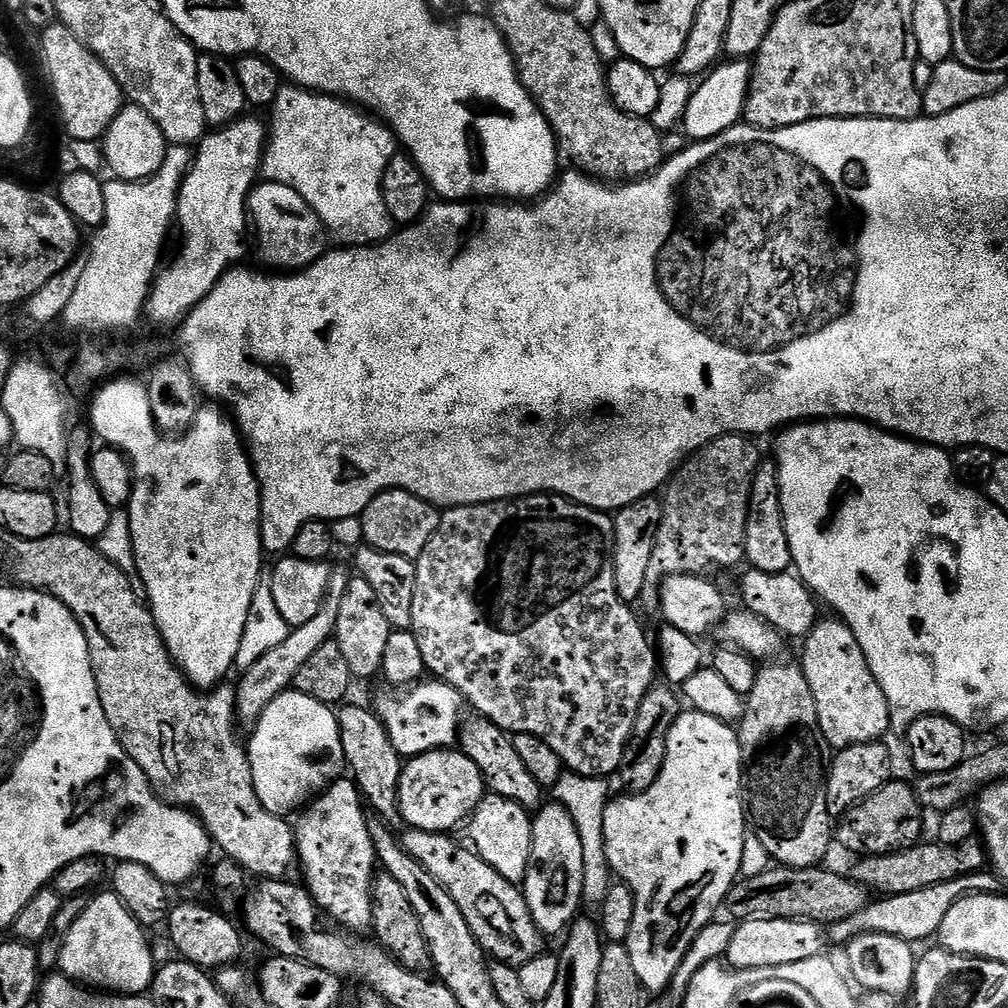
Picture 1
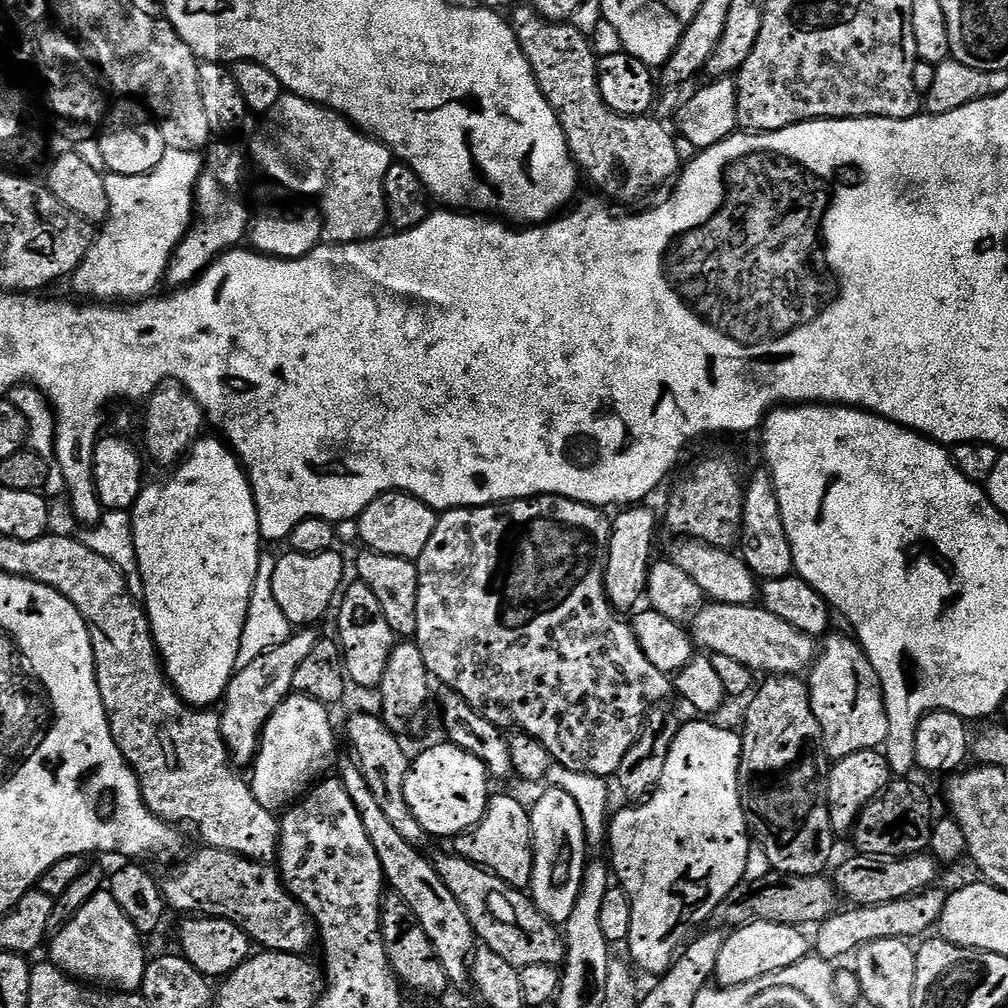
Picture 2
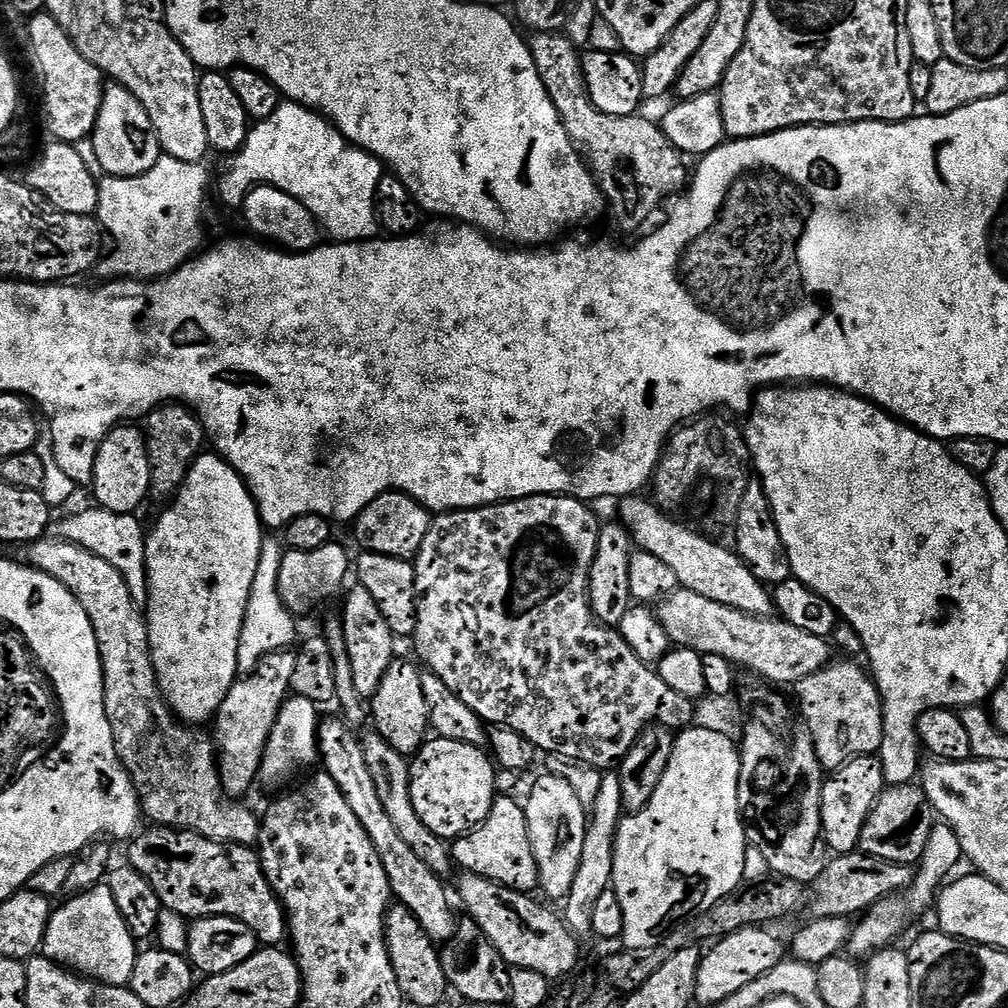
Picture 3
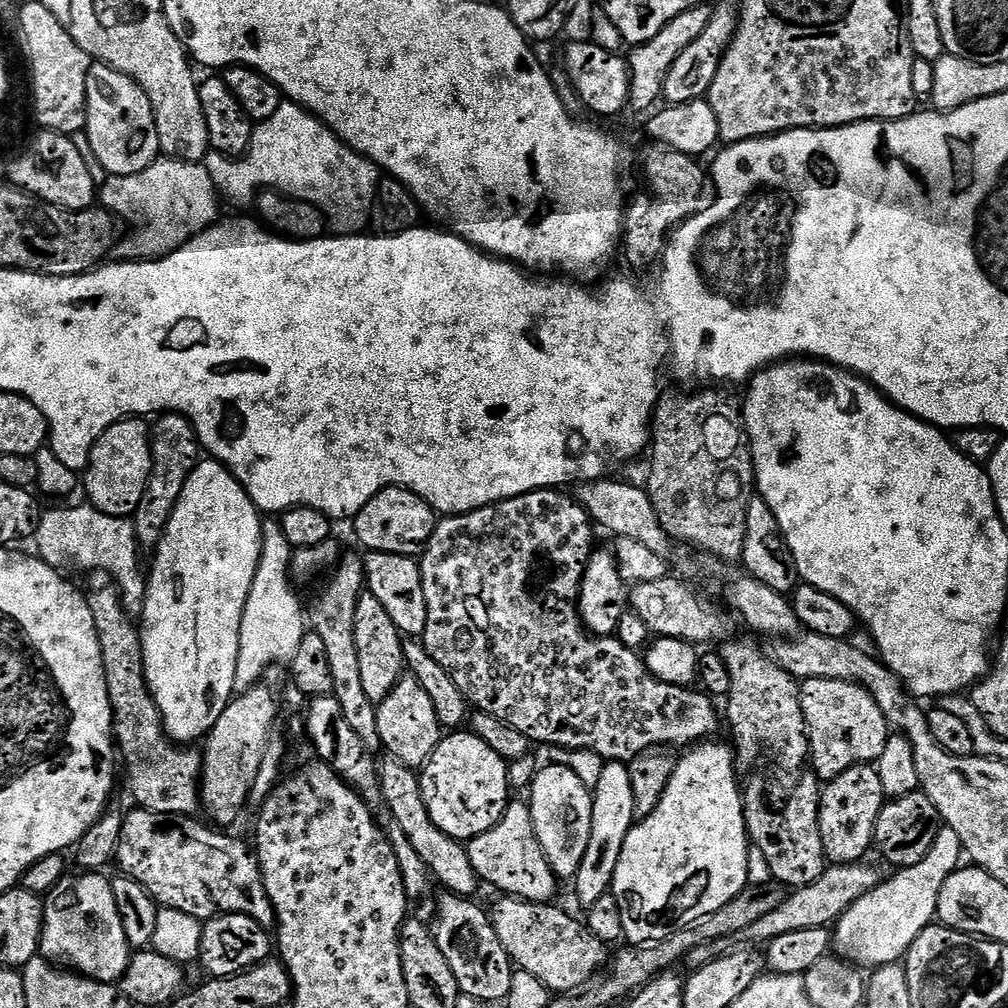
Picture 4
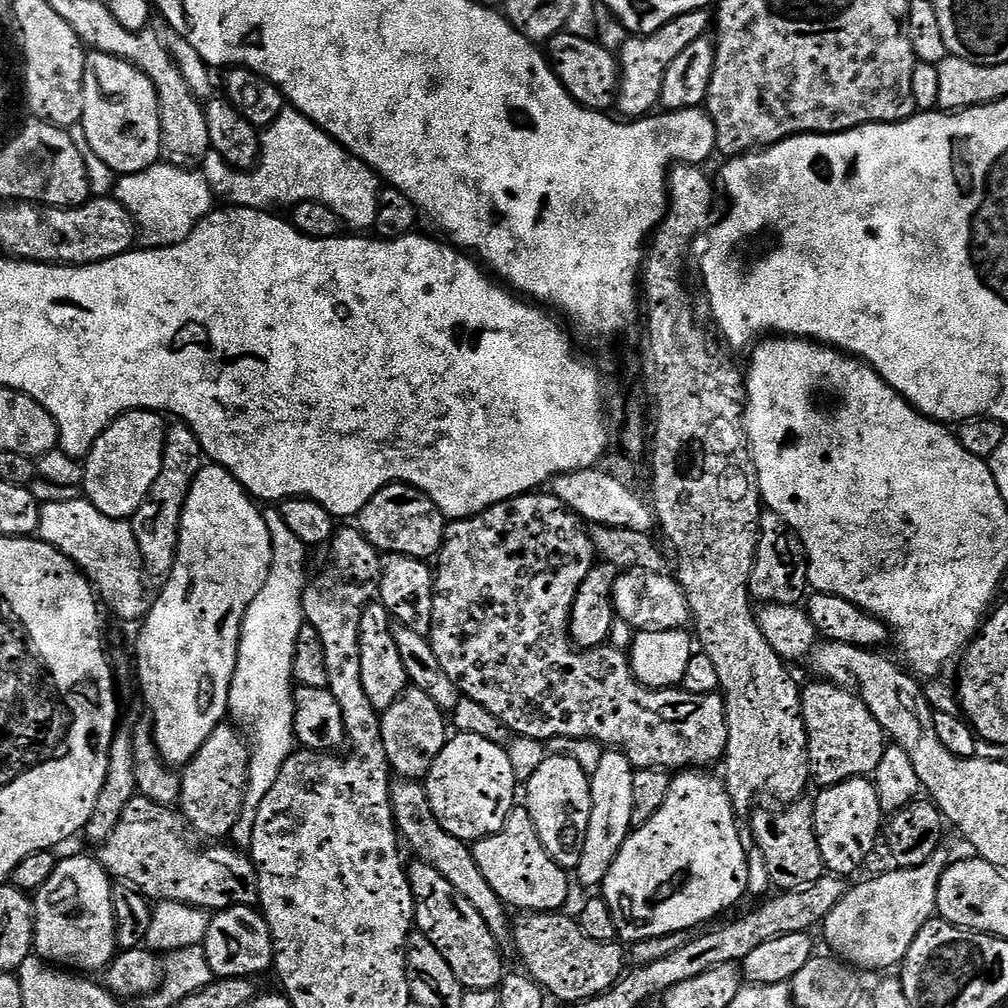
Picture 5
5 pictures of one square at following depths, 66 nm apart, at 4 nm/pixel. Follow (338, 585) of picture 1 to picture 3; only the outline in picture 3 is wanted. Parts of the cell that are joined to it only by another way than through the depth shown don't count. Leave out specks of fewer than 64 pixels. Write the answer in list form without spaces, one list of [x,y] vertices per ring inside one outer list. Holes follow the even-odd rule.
[[[292,650],[266,654],[253,672],[241,675],[237,679],[216,712],[214,743],[225,796],[244,798],[251,790],[252,783],[257,783],[264,761],[264,751],[274,730],[274,722],[284,701],[290,696],[295,661],[296,652]]]

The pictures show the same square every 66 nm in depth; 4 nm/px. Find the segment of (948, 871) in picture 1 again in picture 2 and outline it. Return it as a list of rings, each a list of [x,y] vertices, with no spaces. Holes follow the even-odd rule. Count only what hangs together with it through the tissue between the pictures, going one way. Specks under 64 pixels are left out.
[[[928,852],[916,856],[861,856],[852,854],[840,864],[834,875],[837,893],[848,899],[847,903],[861,908],[873,908],[882,902],[898,902],[933,887],[940,876],[941,865]]]

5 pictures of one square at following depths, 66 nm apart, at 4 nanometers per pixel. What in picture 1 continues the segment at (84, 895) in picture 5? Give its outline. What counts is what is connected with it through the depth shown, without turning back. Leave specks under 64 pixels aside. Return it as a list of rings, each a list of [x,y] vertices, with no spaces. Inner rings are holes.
[[[112,891],[93,895],[86,910],[62,946],[59,971],[72,980],[96,990],[111,990],[116,994],[138,996],[152,987],[154,963],[152,948],[144,937],[145,929],[128,913],[126,906]]]

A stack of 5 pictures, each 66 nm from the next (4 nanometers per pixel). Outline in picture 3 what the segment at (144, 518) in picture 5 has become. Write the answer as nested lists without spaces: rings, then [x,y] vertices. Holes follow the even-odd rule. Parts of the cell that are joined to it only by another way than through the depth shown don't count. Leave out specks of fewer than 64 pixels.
[[[169,402],[148,413],[142,424],[142,431],[148,441],[151,495],[171,498],[182,486],[197,456],[201,455],[203,448],[200,447],[206,444],[205,430],[192,409],[179,402]]]

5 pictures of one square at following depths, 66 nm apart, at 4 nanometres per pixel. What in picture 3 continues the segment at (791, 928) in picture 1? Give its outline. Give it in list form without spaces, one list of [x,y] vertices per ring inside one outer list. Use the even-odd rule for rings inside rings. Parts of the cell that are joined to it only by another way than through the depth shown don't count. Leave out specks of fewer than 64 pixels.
[[[764,926],[738,930],[725,936],[723,940],[715,941],[707,951],[703,953],[698,968],[695,998],[697,1005],[714,1006],[718,1002],[726,1002],[726,998],[738,994],[738,990],[750,986],[750,982],[762,978],[762,974],[774,970],[774,966],[785,963],[786,960],[785,941],[783,944],[772,930]]]

